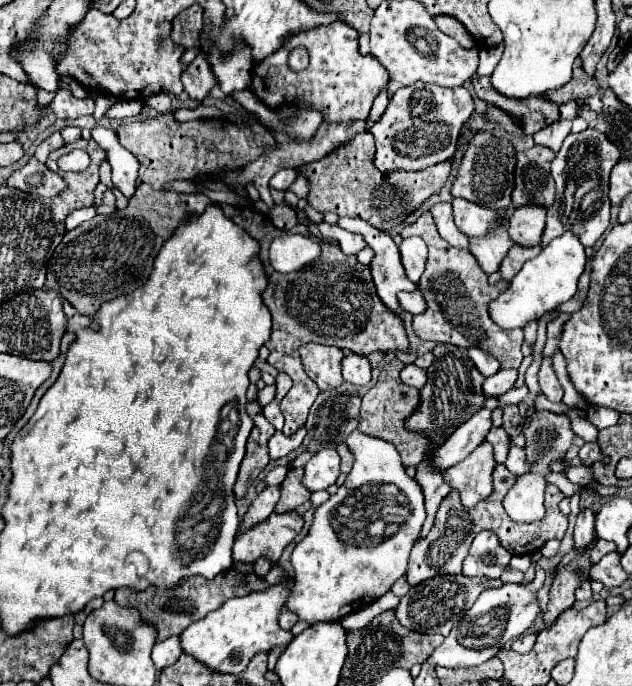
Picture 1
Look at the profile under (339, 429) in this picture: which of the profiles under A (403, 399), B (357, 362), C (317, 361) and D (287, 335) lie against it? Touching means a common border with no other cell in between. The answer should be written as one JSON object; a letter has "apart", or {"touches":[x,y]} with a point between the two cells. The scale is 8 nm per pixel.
{"A":{"touches":[360,411]},"B":{"touches":[353,384]},"C":{"touches":[331,388]},"D":{"touches":[310,408]}}

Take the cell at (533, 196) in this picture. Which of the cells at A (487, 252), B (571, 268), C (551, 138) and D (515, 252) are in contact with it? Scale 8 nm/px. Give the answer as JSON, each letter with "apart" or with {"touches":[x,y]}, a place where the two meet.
{"A":"apart","B":"apart","C":{"touches":[547,147]},"D":"apart"}

